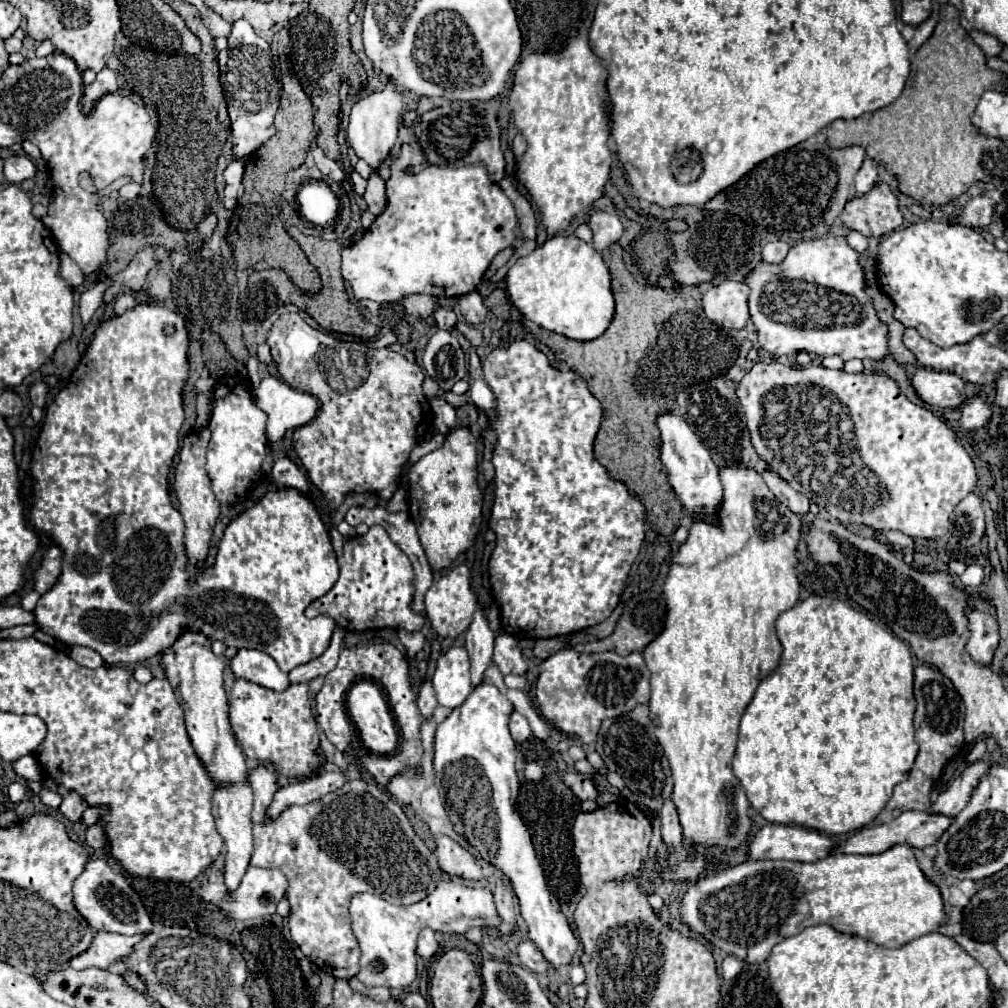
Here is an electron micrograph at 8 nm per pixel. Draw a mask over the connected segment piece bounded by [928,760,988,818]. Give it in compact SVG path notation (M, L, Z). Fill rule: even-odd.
M984 760L970 764L940 796L938 800L930 806L930 814L942 814L948 818L954 818L970 800L972 790L976 788L978 780L984 776L984 772L988 770L988 764Z

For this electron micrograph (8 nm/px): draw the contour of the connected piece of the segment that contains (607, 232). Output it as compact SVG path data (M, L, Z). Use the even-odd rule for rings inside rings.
M594 212L590 216L590 228L594 232L594 242L592 246L596 250L604 250L608 248L610 244L618 242L620 236L622 236L622 222L618 220L618 216L614 214L608 214L608 212Z

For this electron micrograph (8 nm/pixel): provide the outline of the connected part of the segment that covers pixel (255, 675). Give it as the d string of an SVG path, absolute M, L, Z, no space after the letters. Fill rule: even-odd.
M238 650L238 654L230 660L234 678L244 678L264 688L282 692L290 686L288 674L278 668L278 664L260 650Z

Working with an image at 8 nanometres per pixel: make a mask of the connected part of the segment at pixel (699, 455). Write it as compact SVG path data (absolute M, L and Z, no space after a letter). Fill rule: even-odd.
M672 410L658 414L656 424L660 428L660 440L662 440L660 460L668 470L668 480L670 480L676 496L680 498L682 506L692 516L698 512L706 512L708 520L712 520L712 514L716 512L718 504L722 502L722 484L718 478L718 468L712 462L710 452L704 448L700 438L690 430L688 422L682 416L674 414Z

